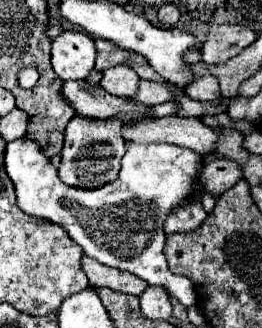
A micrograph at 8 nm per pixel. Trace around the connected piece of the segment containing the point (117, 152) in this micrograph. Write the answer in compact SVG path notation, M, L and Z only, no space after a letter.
M74 115L64 133L64 149L62 161L58 167L58 175L66 185L82 189L96 189L100 185L116 179L120 171L120 159L124 155L124 137L120 137L122 121L116 119L92 119L84 115Z

